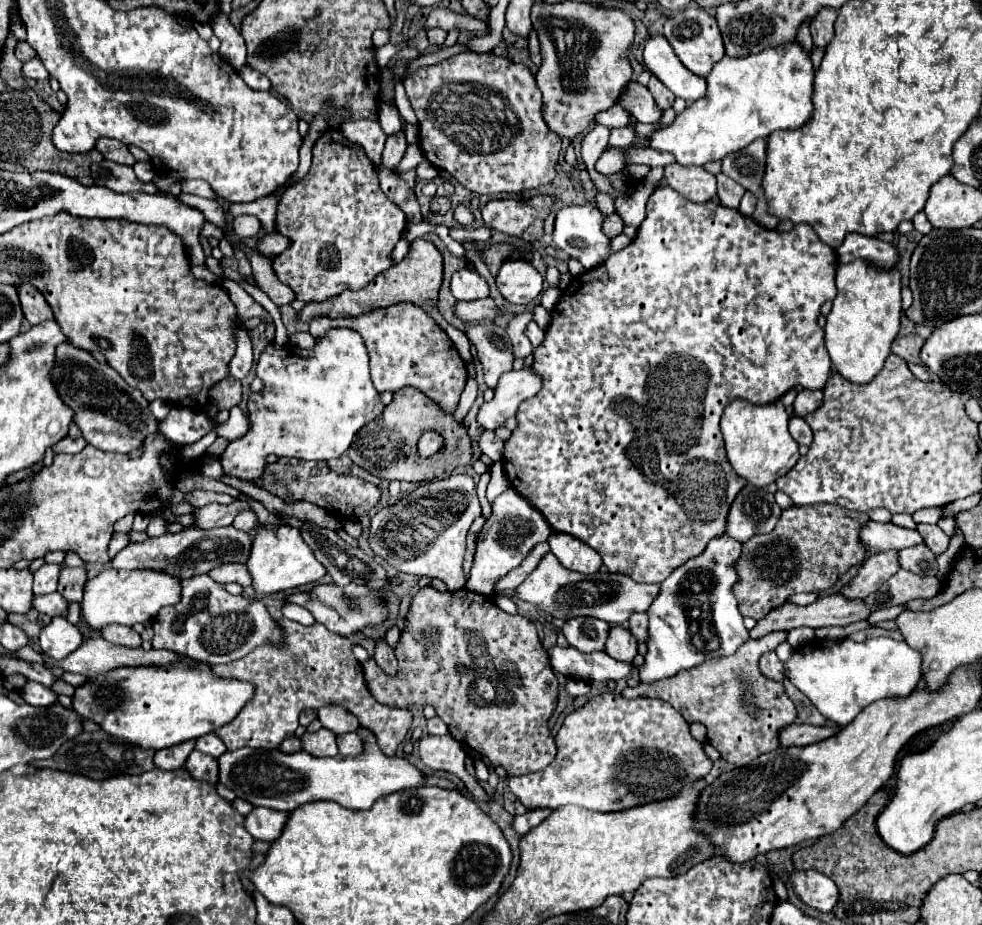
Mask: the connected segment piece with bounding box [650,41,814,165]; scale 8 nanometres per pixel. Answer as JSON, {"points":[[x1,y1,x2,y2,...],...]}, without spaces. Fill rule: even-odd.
{"points":[[784,43,772,49,762,49,748,57,728,57,724,55,712,71,706,75,706,95,700,101,690,103,680,115,676,115,672,125,658,129,652,135,650,147,658,151,674,153,680,165,704,165,710,161,720,161,728,153,734,153,756,139,768,137,776,129,796,129,804,125,812,115,812,93,814,93,814,67,810,53,798,43]]}

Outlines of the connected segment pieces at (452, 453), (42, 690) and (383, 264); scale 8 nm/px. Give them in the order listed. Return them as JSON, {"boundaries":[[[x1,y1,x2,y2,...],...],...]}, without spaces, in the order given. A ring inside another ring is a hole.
{"boundaries":[[[404,387,394,393,392,403,384,407,384,413,380,413,376,421,370,421,368,425,364,425,364,429,360,429,360,433,356,433,348,449,348,457,356,465,384,481,426,481,442,477,444,473,450,473,460,465,468,465,472,457,470,445,472,441,462,423,454,421,452,415,442,413,440,407,434,405,434,401,430,401,418,389],[424,429,438,429,444,433,444,445,432,457,420,457,416,451,416,441]],[[28,681,26,687,24,687,22,699,24,699,28,705,46,707,46,705,54,705,54,703,58,701,58,695,56,695,50,687,44,687,44,685,40,685,40,683]],[[326,129,314,143,312,167,308,175,302,181,286,187,282,199,278,201,274,229,290,239,288,249,284,249,272,261,274,273,294,291,296,299,310,303,326,301,342,291,358,291,366,287,378,273,390,269,394,265,392,249,406,229,406,215,382,193,374,163,366,157,364,149,356,143,350,143,340,129]]]}

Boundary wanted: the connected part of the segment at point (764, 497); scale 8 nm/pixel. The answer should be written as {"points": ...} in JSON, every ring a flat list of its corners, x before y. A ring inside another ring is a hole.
{"points":[[746,485,734,499,732,509,728,511,726,535,746,543,750,537,760,533,770,533,780,517,780,507,774,501,774,495,766,489]]}

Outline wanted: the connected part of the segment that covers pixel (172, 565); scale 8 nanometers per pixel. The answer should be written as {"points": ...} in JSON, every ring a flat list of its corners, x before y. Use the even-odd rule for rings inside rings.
{"points":[[216,527,216,529,184,529,180,533,164,533,160,537,150,537,144,543,130,543,124,547,110,565,114,569,154,569,164,571,172,577,188,579,200,573,210,573,214,565,224,563,246,563,252,547,250,533,238,531,234,527]]}

